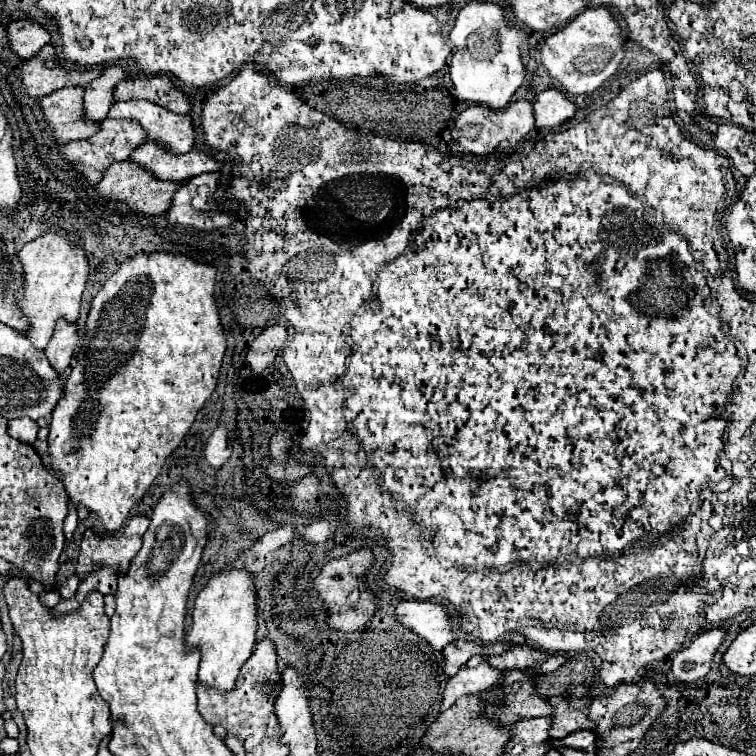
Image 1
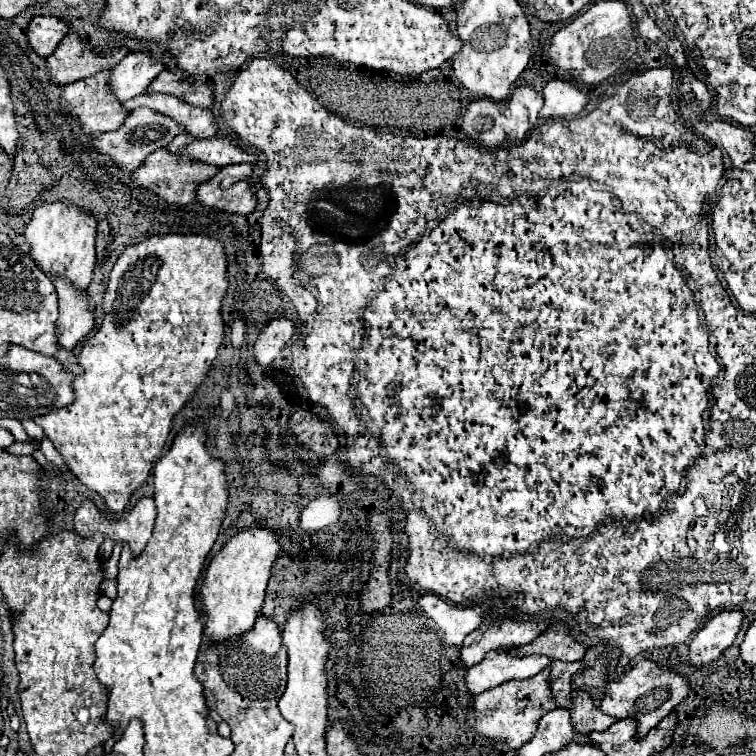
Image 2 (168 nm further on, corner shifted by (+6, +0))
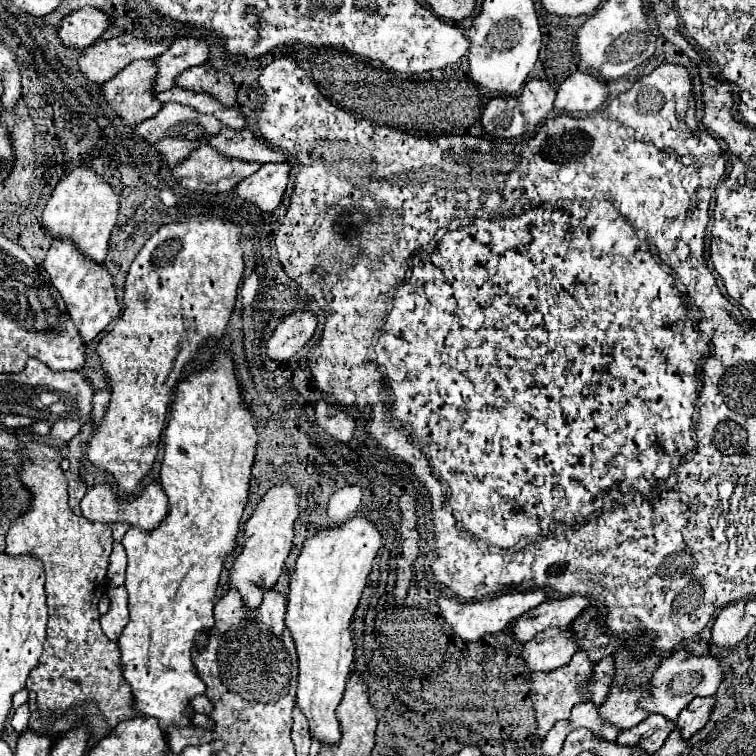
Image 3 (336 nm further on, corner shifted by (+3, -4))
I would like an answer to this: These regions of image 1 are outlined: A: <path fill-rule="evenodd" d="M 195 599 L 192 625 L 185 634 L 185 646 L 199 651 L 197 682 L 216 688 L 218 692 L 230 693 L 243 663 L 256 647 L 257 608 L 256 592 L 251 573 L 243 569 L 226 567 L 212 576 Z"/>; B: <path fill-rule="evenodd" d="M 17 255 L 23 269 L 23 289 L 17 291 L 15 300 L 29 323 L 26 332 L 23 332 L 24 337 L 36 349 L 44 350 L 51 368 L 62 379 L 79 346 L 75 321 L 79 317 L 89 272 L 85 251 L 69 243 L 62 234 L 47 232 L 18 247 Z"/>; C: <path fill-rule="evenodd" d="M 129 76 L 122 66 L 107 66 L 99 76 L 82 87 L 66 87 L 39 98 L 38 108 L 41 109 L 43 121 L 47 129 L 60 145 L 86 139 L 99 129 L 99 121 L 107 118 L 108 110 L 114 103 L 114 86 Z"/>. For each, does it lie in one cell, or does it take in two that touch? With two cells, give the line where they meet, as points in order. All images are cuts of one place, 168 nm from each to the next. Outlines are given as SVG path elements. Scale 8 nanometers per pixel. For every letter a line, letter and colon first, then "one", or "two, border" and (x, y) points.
A: one
B: two, border (74, 322), (70, 323), (60, 319), (53, 329), (44, 350)
C: two, border (83, 88), (82, 115), (87, 120), (98, 122)

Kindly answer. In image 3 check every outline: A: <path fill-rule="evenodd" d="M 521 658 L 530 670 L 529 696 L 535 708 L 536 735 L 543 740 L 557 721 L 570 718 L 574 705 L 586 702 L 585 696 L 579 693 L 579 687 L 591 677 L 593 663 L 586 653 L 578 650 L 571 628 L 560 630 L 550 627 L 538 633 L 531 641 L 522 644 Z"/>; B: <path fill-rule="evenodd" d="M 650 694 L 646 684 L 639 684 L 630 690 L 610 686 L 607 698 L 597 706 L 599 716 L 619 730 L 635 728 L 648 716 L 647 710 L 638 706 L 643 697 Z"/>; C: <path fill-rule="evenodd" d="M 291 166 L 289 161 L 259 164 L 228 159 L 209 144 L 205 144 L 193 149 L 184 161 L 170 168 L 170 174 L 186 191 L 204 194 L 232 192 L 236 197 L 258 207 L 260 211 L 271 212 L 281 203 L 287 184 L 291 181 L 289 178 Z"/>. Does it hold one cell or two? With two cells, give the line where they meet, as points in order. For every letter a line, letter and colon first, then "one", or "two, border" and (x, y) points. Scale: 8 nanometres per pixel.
A: two, border (578, 650), (565, 664), (557, 668), (551, 669), (548, 672), (530, 672)
B: one
C: two, border (261, 164), (255, 172), (242, 178), (231, 189), (232, 191)

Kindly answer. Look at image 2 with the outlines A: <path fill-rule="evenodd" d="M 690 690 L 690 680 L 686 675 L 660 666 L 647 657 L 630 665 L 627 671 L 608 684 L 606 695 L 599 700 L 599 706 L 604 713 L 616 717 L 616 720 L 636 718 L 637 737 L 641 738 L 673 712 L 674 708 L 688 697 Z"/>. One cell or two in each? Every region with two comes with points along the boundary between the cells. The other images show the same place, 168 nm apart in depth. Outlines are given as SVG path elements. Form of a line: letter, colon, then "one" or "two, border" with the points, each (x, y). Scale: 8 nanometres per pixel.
A: one

